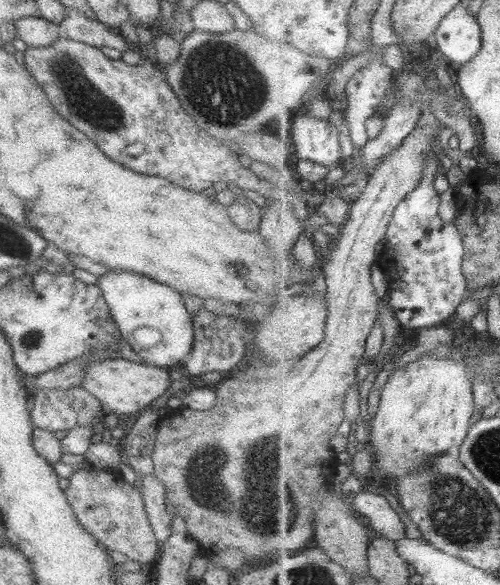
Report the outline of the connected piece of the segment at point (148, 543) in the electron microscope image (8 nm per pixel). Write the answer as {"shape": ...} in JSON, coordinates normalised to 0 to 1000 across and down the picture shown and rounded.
{"shape":[[[184,798],[150,805],[138,826],[128,841],[154,891],[220,944],[242,944],[258,959],[304,969],[320,926],[304,906],[276,831],[250,824],[236,807]]]}

